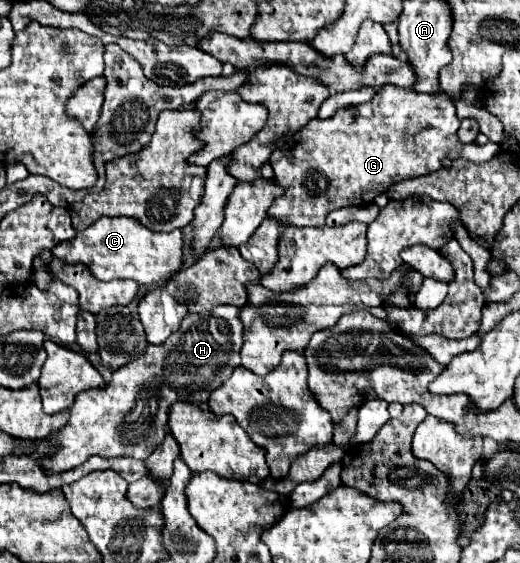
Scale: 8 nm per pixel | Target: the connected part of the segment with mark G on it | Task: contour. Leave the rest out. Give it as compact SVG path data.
M386 85L372 101L362 105L352 105L340 109L330 119L314 119L304 129L294 133L294 137L278 147L272 155L272 167L276 175L276 183L286 187L286 193L274 199L270 207L270 217L296 225L296 227L322 227L324 219L330 211L350 205L368 205L376 195L386 193L394 183L420 177L426 173L434 173L442 167L444 159L470 159L470 161L490 161L500 151L498 143L462 143L456 135L460 127L460 119L456 117L454 103L446 93L418 93L414 89L402 89L396 85Z

